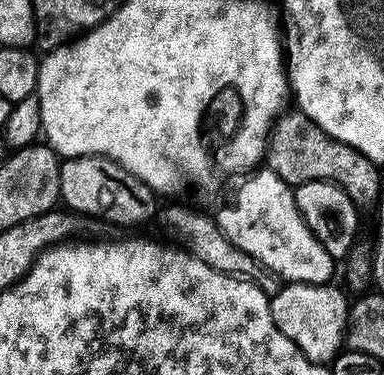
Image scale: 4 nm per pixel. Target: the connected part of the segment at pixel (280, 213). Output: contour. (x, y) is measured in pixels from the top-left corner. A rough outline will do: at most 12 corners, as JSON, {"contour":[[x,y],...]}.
{"contour":[[273,170],[249,176],[215,214],[243,252],[290,283],[328,279],[335,259]]}

